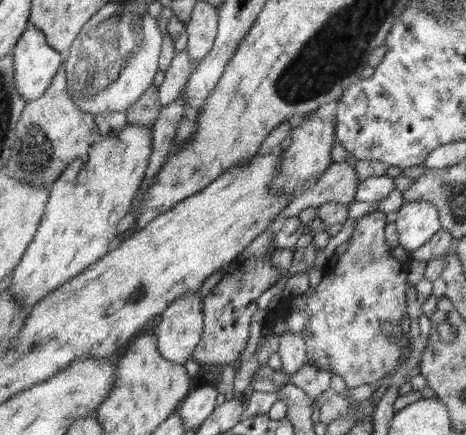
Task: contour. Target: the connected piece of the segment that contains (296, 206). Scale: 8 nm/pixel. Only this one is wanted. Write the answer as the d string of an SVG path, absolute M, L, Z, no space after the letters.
M333 162L317 180L315 188L295 196L286 210L281 210L281 218L298 217L307 208L317 208L323 204L335 203L350 206L355 202L355 193L359 186L355 170L347 162Z

